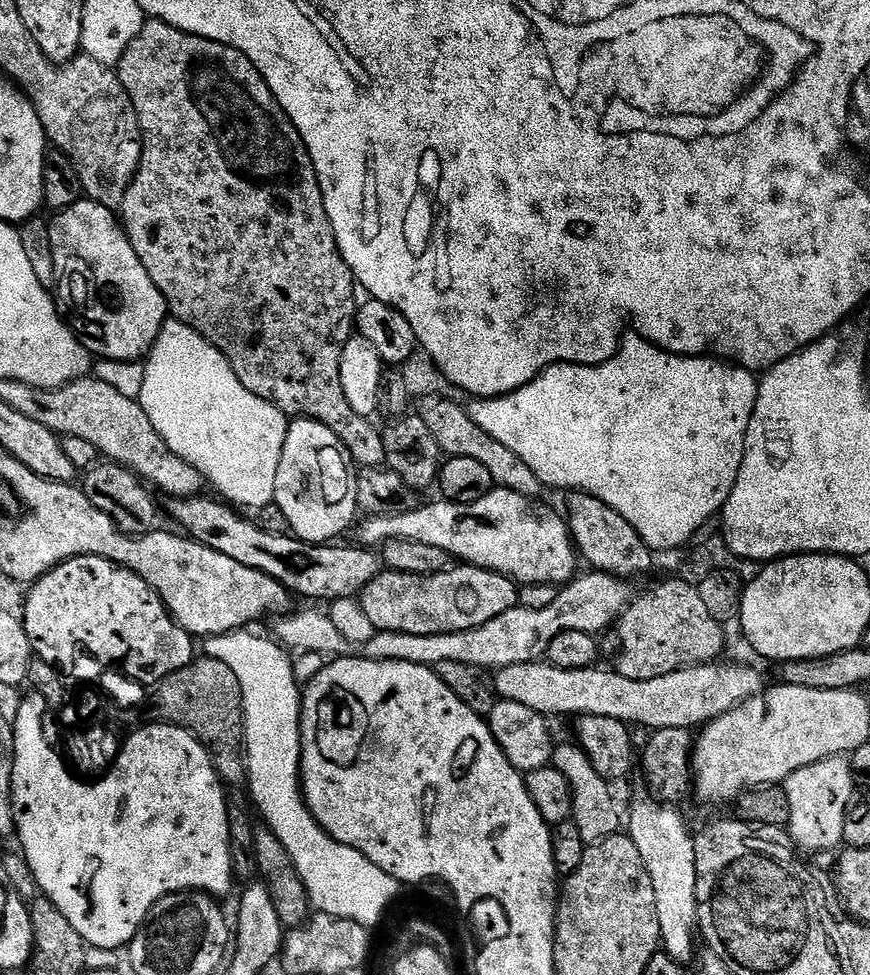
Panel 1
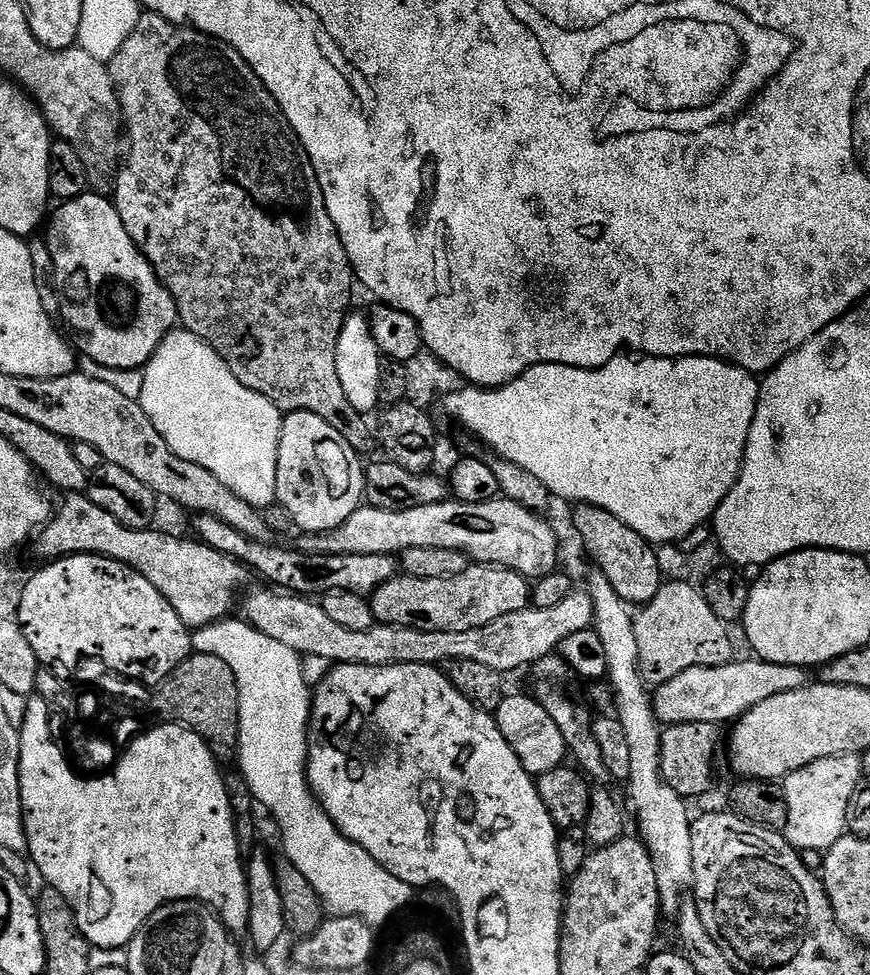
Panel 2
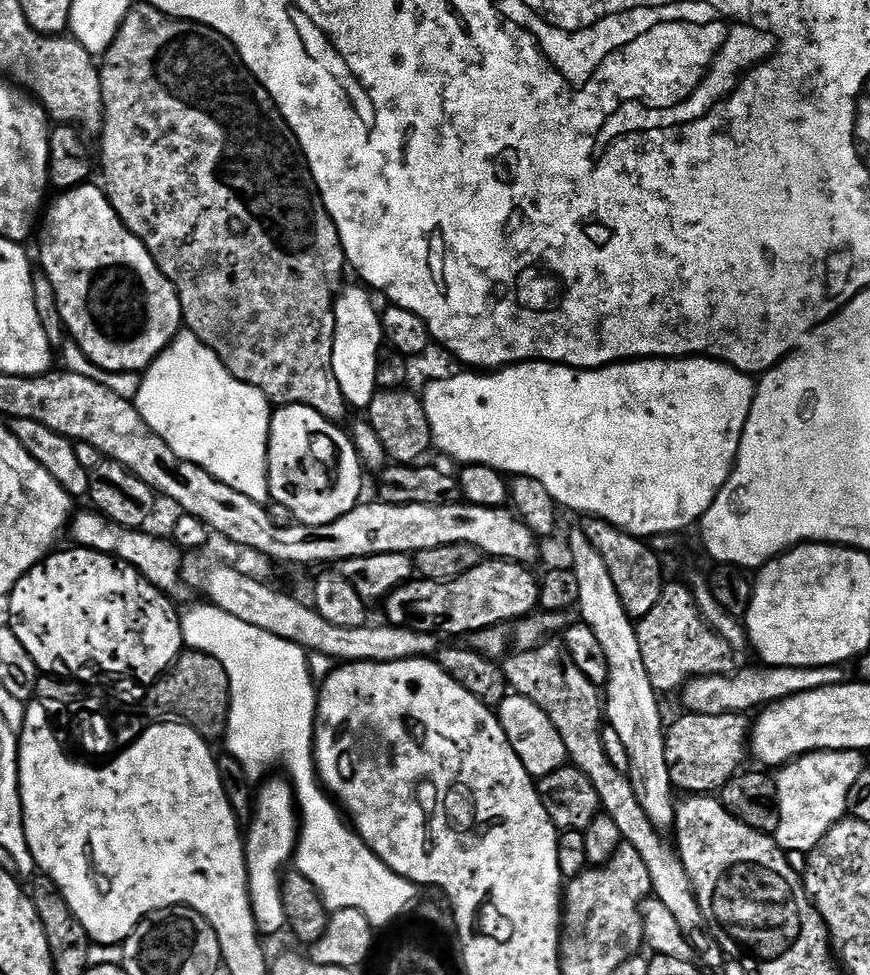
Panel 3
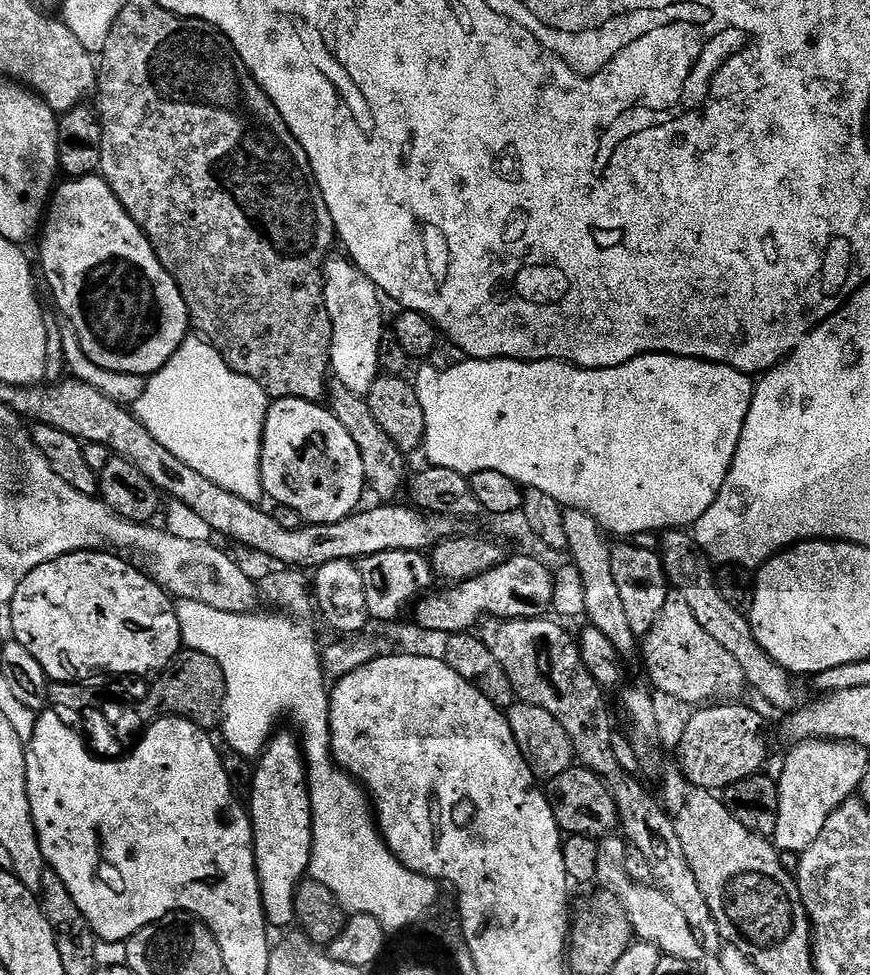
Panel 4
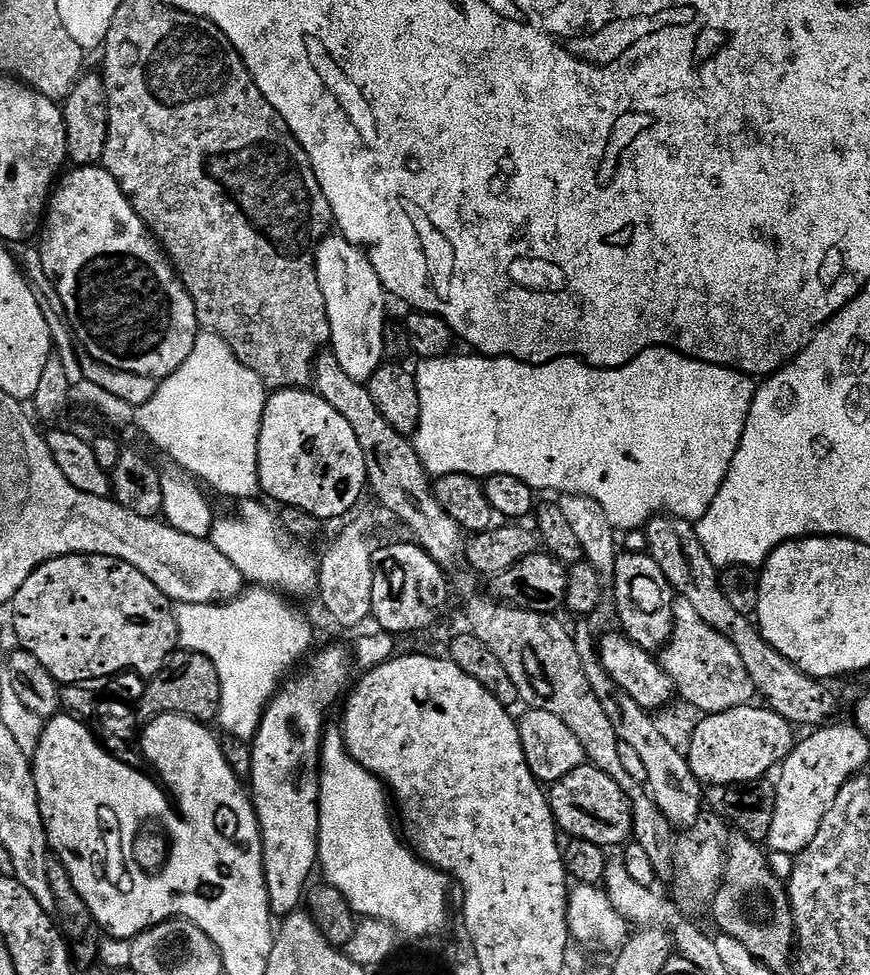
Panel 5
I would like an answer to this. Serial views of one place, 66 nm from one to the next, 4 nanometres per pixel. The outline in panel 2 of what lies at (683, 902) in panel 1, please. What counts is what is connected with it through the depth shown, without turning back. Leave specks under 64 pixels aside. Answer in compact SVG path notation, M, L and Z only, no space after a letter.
M592 570L589 574L586 591L594 606L594 630L598 638L602 638L602 647L606 649L606 680L614 693L614 704L616 700L615 715L622 722L622 730L626 730L626 742L630 746L630 778L626 782L626 788L632 795L632 808L636 811L637 822L640 823L638 836L652 855L658 878L660 907L665 913L676 914L682 897L692 888L692 820L688 816L687 806L684 805L687 804L685 797L679 796L666 783L660 769L662 725L656 719L649 689L640 673L633 613L599 570Z

